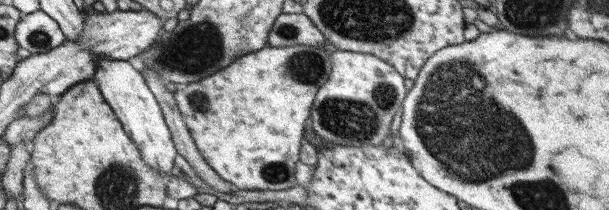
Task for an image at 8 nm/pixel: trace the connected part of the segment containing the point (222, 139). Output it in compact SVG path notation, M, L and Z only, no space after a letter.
M268 44L235 59L232 65L200 83L181 86L176 95L192 135L200 143L202 155L219 178L232 183L238 190L282 191L298 186L294 167L298 167L306 121L310 117L312 101L318 89L328 81L333 67L326 45L276 47Z

